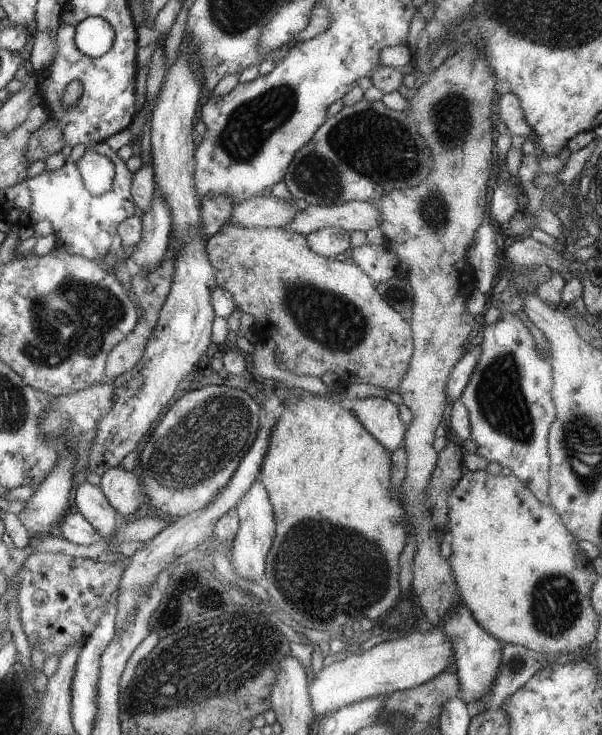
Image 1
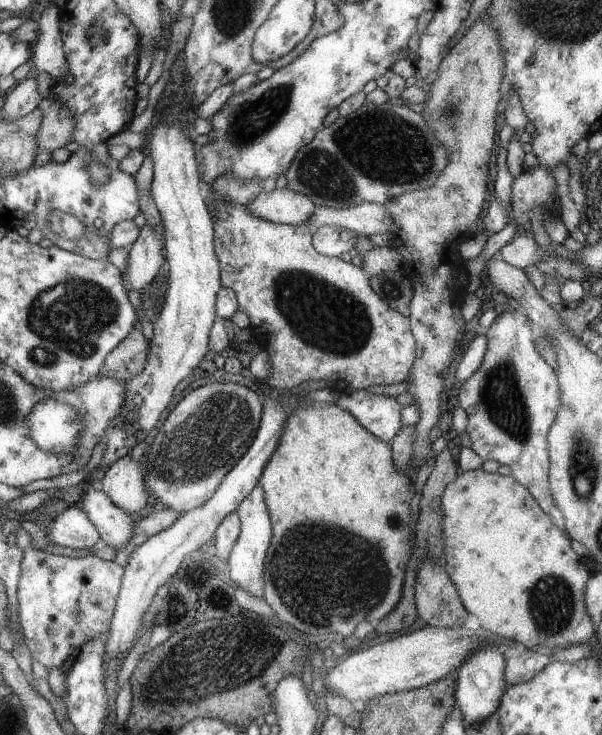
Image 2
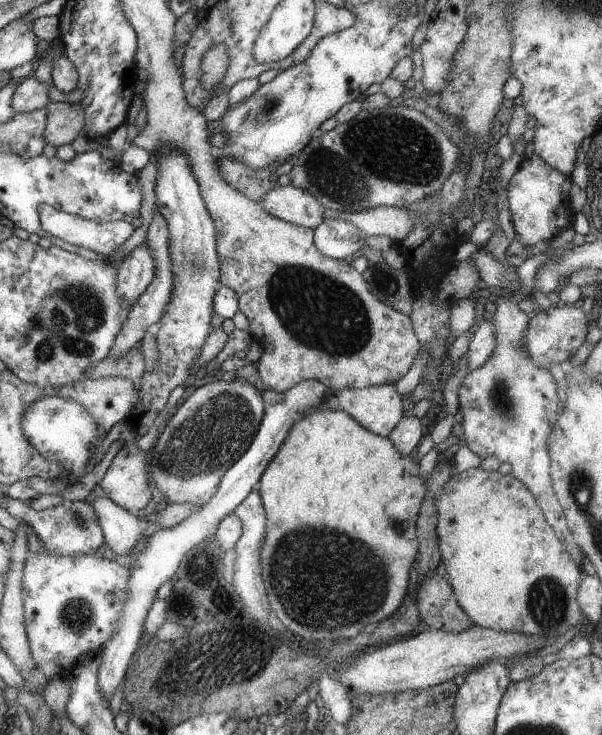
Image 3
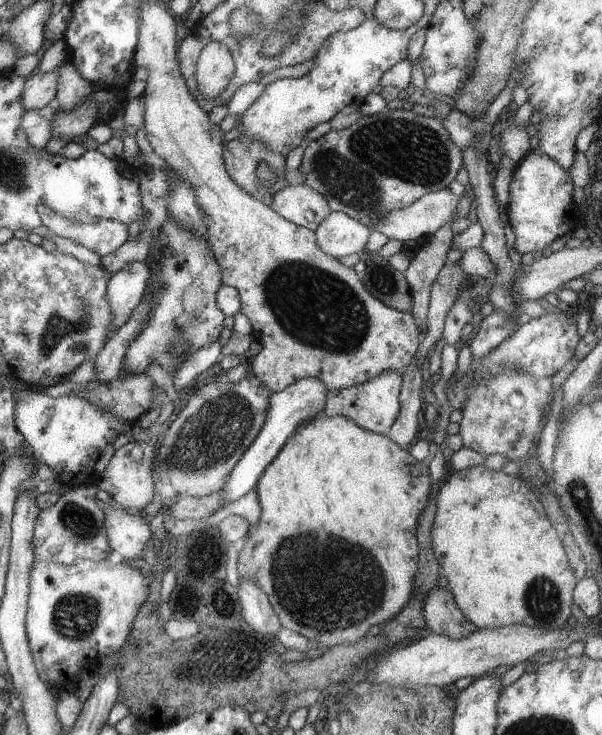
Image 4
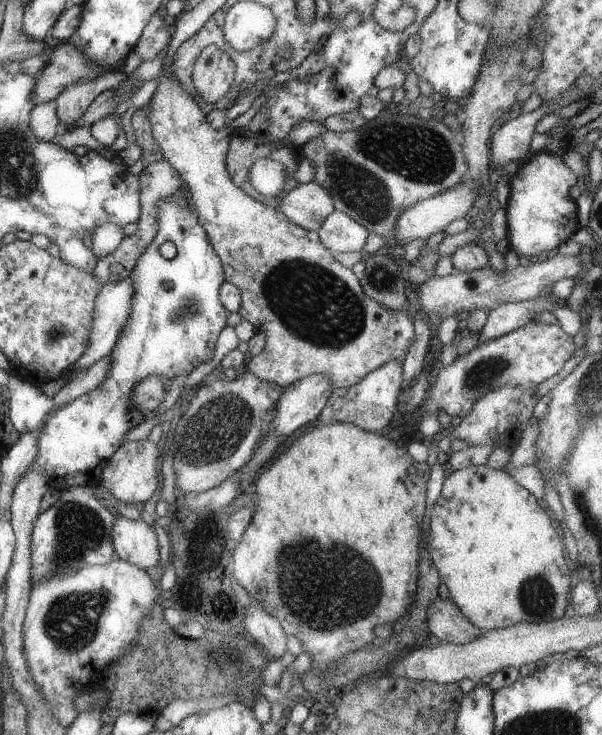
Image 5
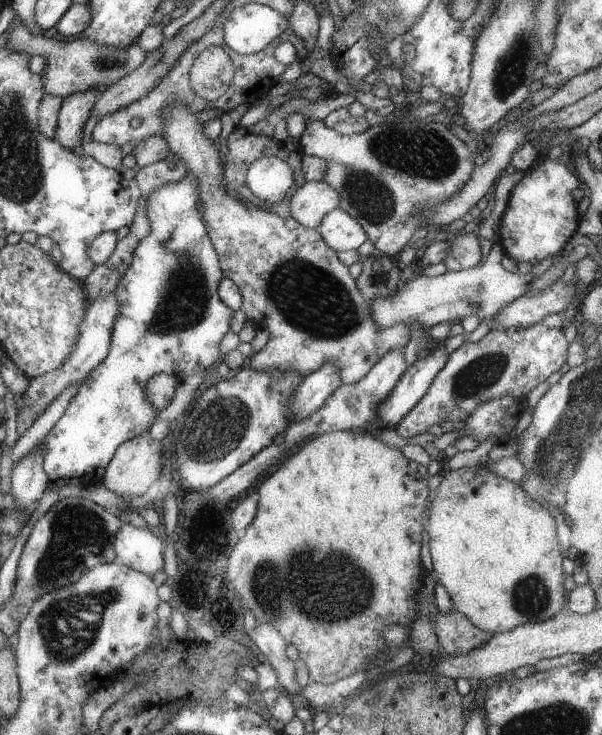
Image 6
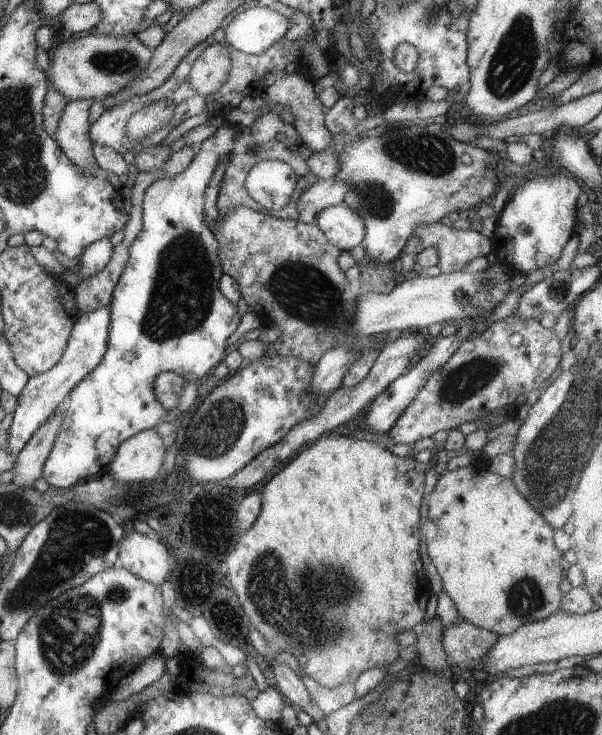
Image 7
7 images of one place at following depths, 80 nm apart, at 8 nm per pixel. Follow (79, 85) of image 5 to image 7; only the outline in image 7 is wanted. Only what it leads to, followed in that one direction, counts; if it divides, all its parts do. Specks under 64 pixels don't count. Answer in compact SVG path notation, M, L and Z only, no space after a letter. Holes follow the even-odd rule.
M90 98L68 102L62 110L58 129L52 137L66 156L84 172L92 172L94 168L98 168L89 136L89 114L94 101Z

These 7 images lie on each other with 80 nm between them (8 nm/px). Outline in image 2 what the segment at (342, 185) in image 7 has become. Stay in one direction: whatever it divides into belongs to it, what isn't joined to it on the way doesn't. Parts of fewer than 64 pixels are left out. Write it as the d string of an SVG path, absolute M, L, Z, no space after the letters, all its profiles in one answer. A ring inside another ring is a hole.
M294 190L261 191L246 208L262 220L276 224L306 225L308 218L314 214L316 206L308 196L302 196Z

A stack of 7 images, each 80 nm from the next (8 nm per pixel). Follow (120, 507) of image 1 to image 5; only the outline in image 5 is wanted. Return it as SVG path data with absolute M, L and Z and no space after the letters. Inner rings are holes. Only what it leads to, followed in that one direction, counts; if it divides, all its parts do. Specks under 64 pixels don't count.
M150 440L126 441L103 469L100 485L124 504L145 504L152 497L159 478L158 458L160 458L160 450Z

